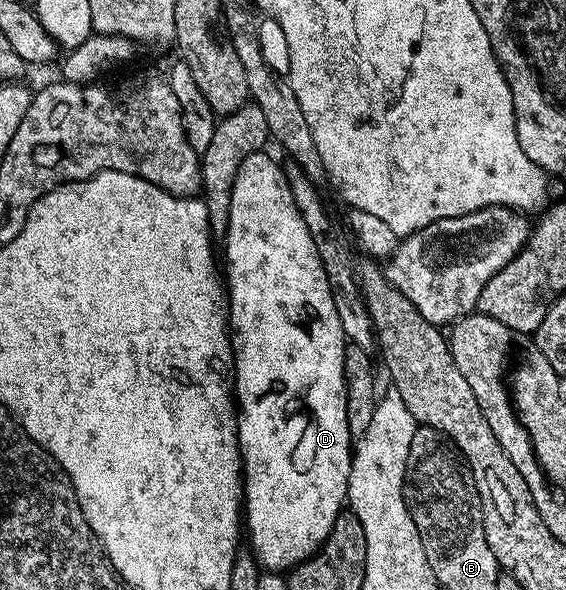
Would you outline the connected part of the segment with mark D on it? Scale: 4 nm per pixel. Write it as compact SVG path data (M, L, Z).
M259 151L259 152L257 152L257 153L253 153L253 154L252 154L252 155L248 155L248 159L244 159L244 163L243 163L243 164L242 164L242 166L241 166L241 167L240 167L240 171L239 171L239 172L238 172L238 174L237 174L237 175L236 175L236 183L235 183L235 184L234 184L234 190L233 190L233 191L232 191L232 211L231 211L231 212L230 212L230 226L229 226L229 227L228 227L228 231L227 231L227 232L226 232L226 235L225 235L225 238L224 238L224 244L226 244L226 265L225 265L225 261L224 261L224 277L225 277L225 280L226 280L226 281L227 281L227 282L228 282L228 328L229 328L229 331L230 331L230 345L231 345L231 346L232 346L232 348L234 348L234 368L233 368L233 370L232 370L232 389L233 389L233 392L234 392L234 393L235 393L235 394L236 394L236 416L237 416L237 419L238 419L238 451L239 451L239 454L240 454L240 456L241 456L241 458L242 458L242 475L243 475L243 478L244 478L244 529L245 529L245 532L246 532L246 529L247 529L247 531L248 531L248 532L250 532L250 545L251 545L251 546L250 546L250 545L249 545L249 548L250 548L250 549L251 549L251 550L252 550L252 552L253 552L253 554L254 554L254 559L255 559L255 561L257 561L257 562L258 562L258 564L259 564L259 566L261 566L261 568L262 568L262 569L263 569L263 570L266 570L266 569L283 569L283 571L289 571L289 570L291 570L291 569L293 569L293 568L294 568L294 566L295 566L295 564L296 564L296 563L297 563L297 562L299 562L299 561L306 561L306 560L307 560L307 559L308 559L308 558L309 558L309 557L311 557L311 555L312 555L312 554L313 554L313 553L315 553L315 551L317 551L317 550L318 550L318 548L319 548L319 547L320 547L320 546L322 546L322 544L324 544L324 543L325 543L325 541L326 541L326 540L327 540L327 539L328 539L328 535L329 535L329 534L330 534L330 532L331 532L331 531L332 531L332 527L333 527L333 526L334 526L334 524L335 524L335 523L336 523L336 519L337 519L337 518L338 518L338 514L339 514L339 513L341 513L341 512L343 512L343 509L344 509L344 506L345 506L345 505L346 505L346 504L347 504L347 501L348 501L348 498L347 498L347 496L346 496L346 492L347 492L347 491L348 491L348 479L349 479L349 478L350 478L350 459L351 459L351 456L352 456L352 438L351 438L351 436L350 436L350 428L349 428L349 427L348 427L348 411L347 411L347 410L346 410L346 384L345 384L345 383L344 383L344 351L345 351L345 350L346 350L346 345L347 345L347 340L346 340L346 336L345 336L345 335L344 335L344 327L340 327L340 315L336 315L336 303L332 303L332 291L331 291L331 290L330 290L330 288L329 288L329 287L328 287L328 275L324 275L324 263L320 263L320 254L318 254L318 253L317 253L317 252L316 252L316 243L312 243L312 235L311 235L311 233L309 233L309 231L308 231L308 226L307 226L307 225L305 225L305 224L304 224L304 219L303 219L303 218L302 218L302 216L301 216L301 215L300 215L300 211L299 211L299 210L298 210L298 208L297 208L297 207L296 207L296 199L292 199L292 191L291 191L291 190L290 190L290 188L289 188L289 187L288 187L288 183L287 183L287 182L286 182L286 175L285 175L285 172L284 172L284 169L283 169L283 166L282 166L282 165L281 165L281 164L279 164L279 165L277 165L277 163L276 163L276 162L274 162L274 161L273 161L273 159L272 159L272 158L270 158L270 157L269 157L269 155L268 155L268 154L269 154L269 152L266 152L266 151Z

